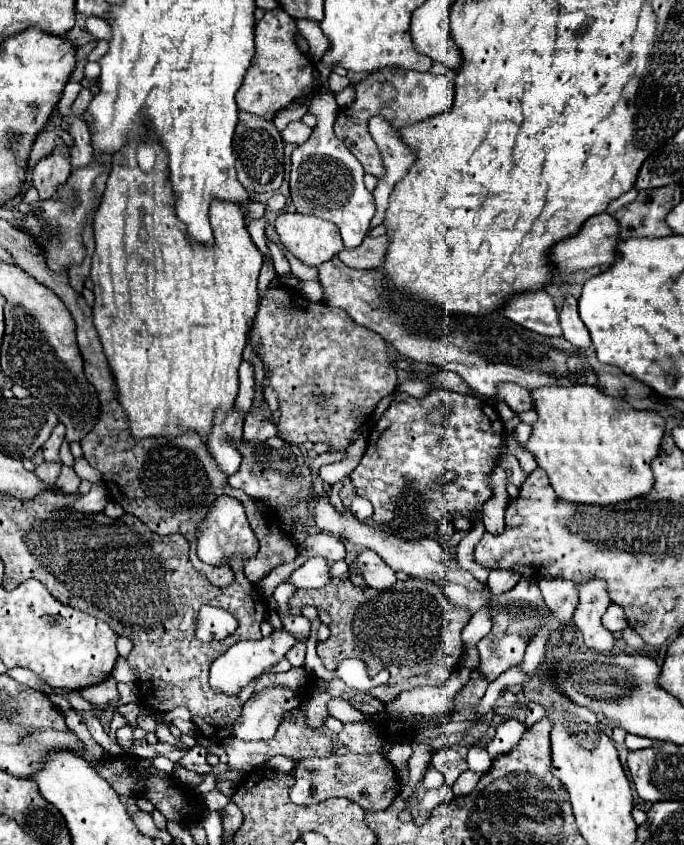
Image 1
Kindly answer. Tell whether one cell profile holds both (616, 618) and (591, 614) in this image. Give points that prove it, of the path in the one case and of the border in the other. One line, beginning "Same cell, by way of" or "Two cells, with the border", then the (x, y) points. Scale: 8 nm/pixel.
Two cells, with the border (612, 603), (607, 608), (605, 614), (603, 614), (601, 622), (611, 634), (618, 637)

